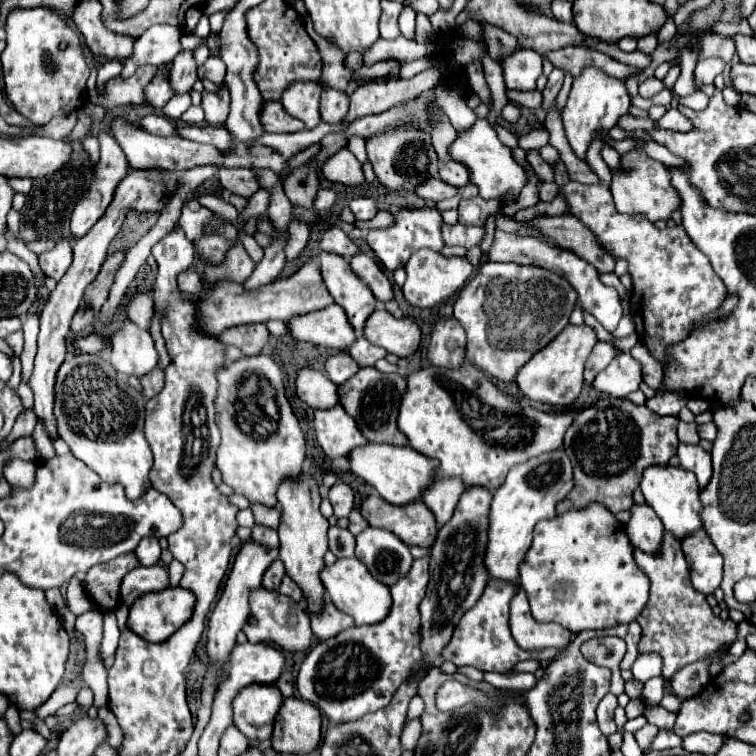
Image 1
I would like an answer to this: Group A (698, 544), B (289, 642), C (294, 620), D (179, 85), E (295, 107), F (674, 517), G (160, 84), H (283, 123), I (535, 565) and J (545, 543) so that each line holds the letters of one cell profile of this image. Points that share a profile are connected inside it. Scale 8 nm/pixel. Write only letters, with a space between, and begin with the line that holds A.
A
B C
D
E
F
G
H
I J

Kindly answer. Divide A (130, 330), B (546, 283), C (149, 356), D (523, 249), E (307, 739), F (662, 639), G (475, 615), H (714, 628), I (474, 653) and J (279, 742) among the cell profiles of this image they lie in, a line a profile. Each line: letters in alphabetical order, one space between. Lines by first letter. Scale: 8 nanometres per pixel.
A C
B
D
E J
F H
G I

